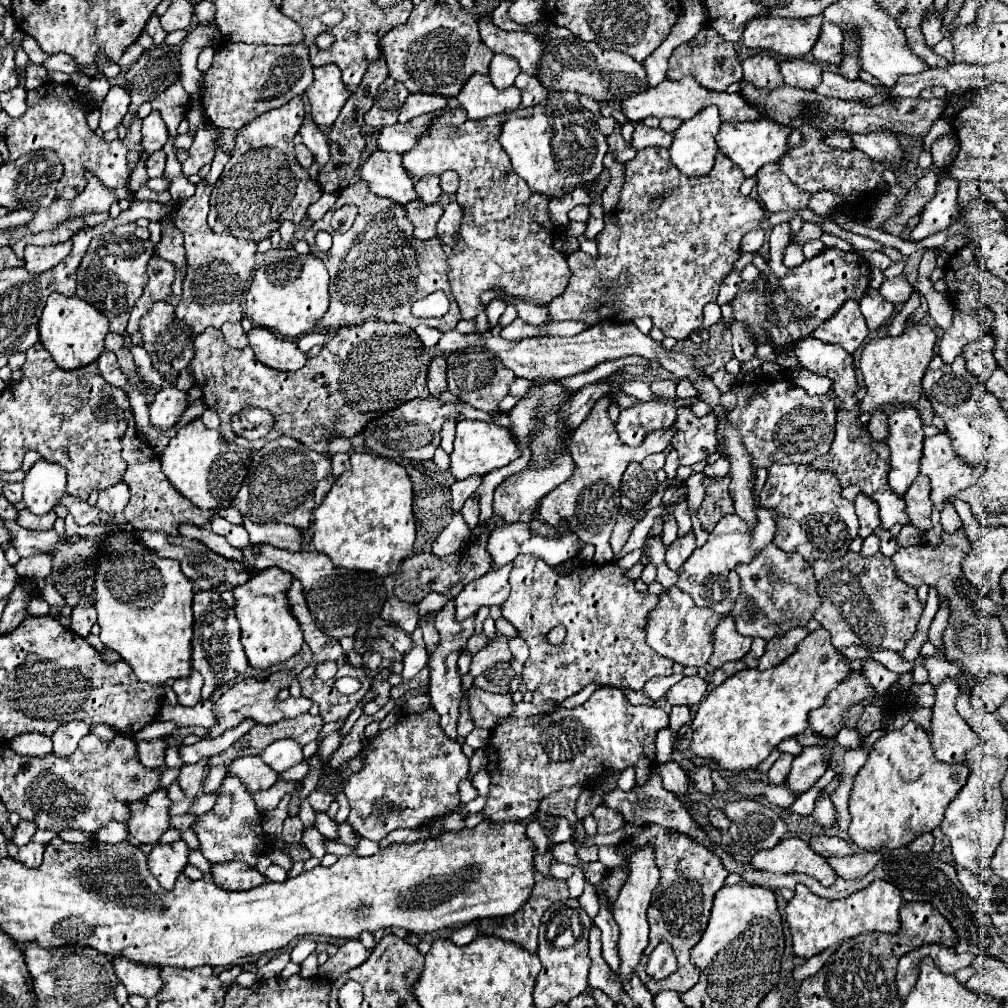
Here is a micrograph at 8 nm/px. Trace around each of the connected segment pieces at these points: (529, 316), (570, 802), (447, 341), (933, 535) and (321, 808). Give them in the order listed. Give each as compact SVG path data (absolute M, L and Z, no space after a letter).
M517 302L517 304L513 304L513 306L519 310L519 318L525 320L527 324L533 324L533 326L551 324L547 306L541 306L541 304L535 306L535 304L527 304L527 302Z
M583 786L563 788L563 790L547 796L547 800L543 800L539 804L539 810L545 810L551 816L563 816L563 818L567 818L569 824L575 830L575 826L579 822L579 818L575 816L575 804L577 804L577 798L579 798L581 790L583 790Z
M449 330L449 332L445 332L443 336L441 336L441 340L439 340L439 348L443 350L443 352L455 352L455 350L463 350L463 348L469 348L469 346L475 346L477 344L477 340L481 338L481 334L461 334L461 332L457 332L457 330Z
M933 510L933 516L931 516L931 520L933 520L933 528L931 528L929 532L925 532L925 538L927 538L927 542L929 542L931 546L939 546L943 528L941 528L941 522L939 522L939 512L937 512L937 510Z
M313 790L311 796L309 796L309 804L311 804L311 808L315 812L327 812L327 808L329 808L331 802L333 802L333 796L327 794L327 792L323 792L323 790Z

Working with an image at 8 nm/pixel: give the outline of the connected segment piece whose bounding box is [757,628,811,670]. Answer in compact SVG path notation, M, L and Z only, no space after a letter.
M795 628L795 630L787 632L787 636L783 636L783 638L769 640L765 646L765 654L759 660L757 670L769 670L773 666L779 666L779 662L785 660L787 656L791 656L795 652L797 644L801 640L805 640L809 634L811 634L811 630L807 630L807 628Z

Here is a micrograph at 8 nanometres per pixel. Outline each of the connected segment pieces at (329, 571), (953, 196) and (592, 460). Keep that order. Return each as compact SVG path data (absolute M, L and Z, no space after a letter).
M213 516L211 520L211 530L215 534L221 534L227 538L227 542L233 548L251 548L253 552L257 552L255 558L255 566L257 570L265 570L265 568L281 568L293 576L297 576L303 586L305 586L305 598L311 610L311 616L315 620L315 624L327 632L333 638L343 638L343 636L353 636L367 620L375 620L381 614L383 608L383 594L379 592L381 588L381 580L373 578L371 572L355 572L355 570L343 570L333 566L329 556L323 556L315 550L307 550L307 552L289 552L289 550L281 550L275 548L271 544L251 544L247 530L243 526L235 526L227 520L223 520L221 516Z
M941 176L939 184L937 184L937 194L933 196L933 200L923 208L923 218L921 222L911 230L909 240L911 242L919 242L935 232L941 232L945 228L949 228L955 220L955 212L959 210L957 204L957 188L959 184L949 178L949 176Z
M607 396L599 398L593 404L589 416L577 428L577 432L569 444L569 450L571 450L571 456L575 462L575 472L571 474L571 478L567 478L563 484L559 484L549 496L545 496L541 502L541 508L539 508L539 518L545 524L555 528L555 526L561 526L563 522L567 522L569 530L575 532L583 544L593 544L597 550L595 552L597 564L605 564L605 562L613 560L613 552L609 548L609 538L611 538L613 526L617 522L617 512L621 508L619 484L621 484L621 476L623 476L625 468L633 460L645 460L649 454L663 452L671 444L671 438L675 436L675 428L667 428L667 430L649 434L647 440L637 448L627 446L619 440L619 436L615 432L615 424L607 416L609 404L611 402L607 400Z

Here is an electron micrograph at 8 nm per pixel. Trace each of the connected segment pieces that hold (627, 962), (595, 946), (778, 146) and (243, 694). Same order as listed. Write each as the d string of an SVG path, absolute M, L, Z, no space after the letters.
M651 846L635 850L631 856L627 856L627 860L629 860L629 880L623 884L621 894L613 906L613 918L621 930L621 936L617 942L619 956L621 956L621 970L619 970L621 980L631 978L631 974L633 974L635 966L639 964L639 958L647 946L647 938L649 938L647 908L651 904L651 892L659 880L659 868L655 866L655 854L653 854Z
M593 924L589 934L589 956L591 956L591 970L589 970L589 988L603 990L613 1002L629 1002L621 980L609 968L609 964L601 956L601 930Z
M763 118L763 120L753 120L753 122L721 124L721 130L717 134L717 142L719 142L721 152L733 164L737 164L747 178L751 178L751 176L757 174L757 170L761 166L765 166L767 162L775 162L775 160L779 160L785 154L785 150L787 150L787 136L789 134L791 134L789 126L775 124L775 122L769 122L767 118Z
M297 664L295 668L283 668L275 674L271 674L269 678L265 680L257 680L257 678L247 678L247 680L241 680L241 682L235 682L235 686L231 686L227 690L227 694L223 694L219 700L213 702L213 710L217 714L217 720L219 724L211 728L211 738L223 734L227 728L233 728L235 724L241 724L243 720L255 720L259 724L275 724L283 718L293 718L293 716L299 716L299 714L305 714L309 712L309 706L311 702L307 698L293 698L289 696L287 700L279 700L279 692L289 688L291 686L291 680L303 670L305 666L303 664Z

